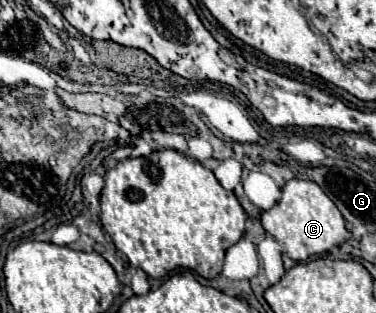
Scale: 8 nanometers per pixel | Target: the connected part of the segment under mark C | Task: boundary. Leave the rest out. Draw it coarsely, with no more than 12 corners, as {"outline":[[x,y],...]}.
{"outline":[[288,180],[260,222],[308,260],[350,238],[312,180]]}

